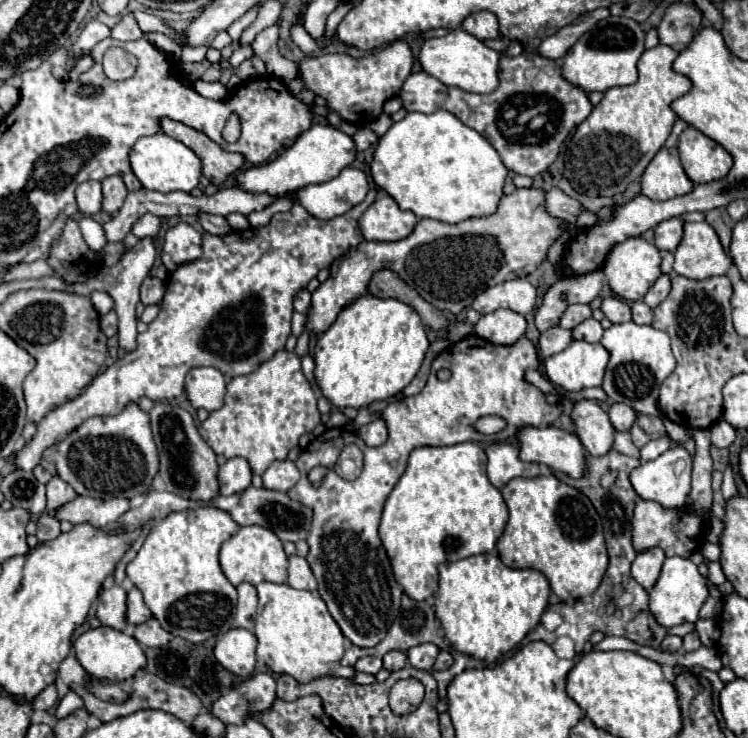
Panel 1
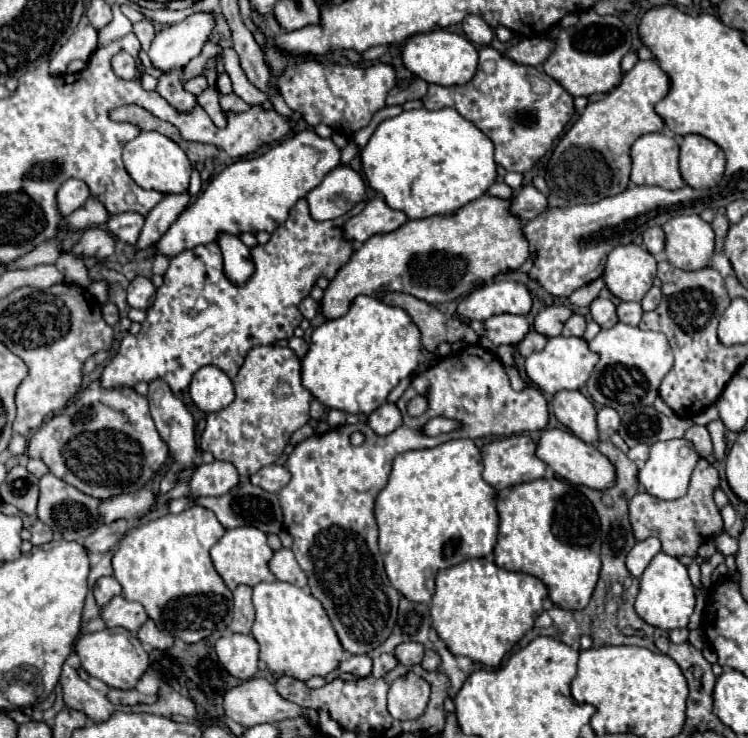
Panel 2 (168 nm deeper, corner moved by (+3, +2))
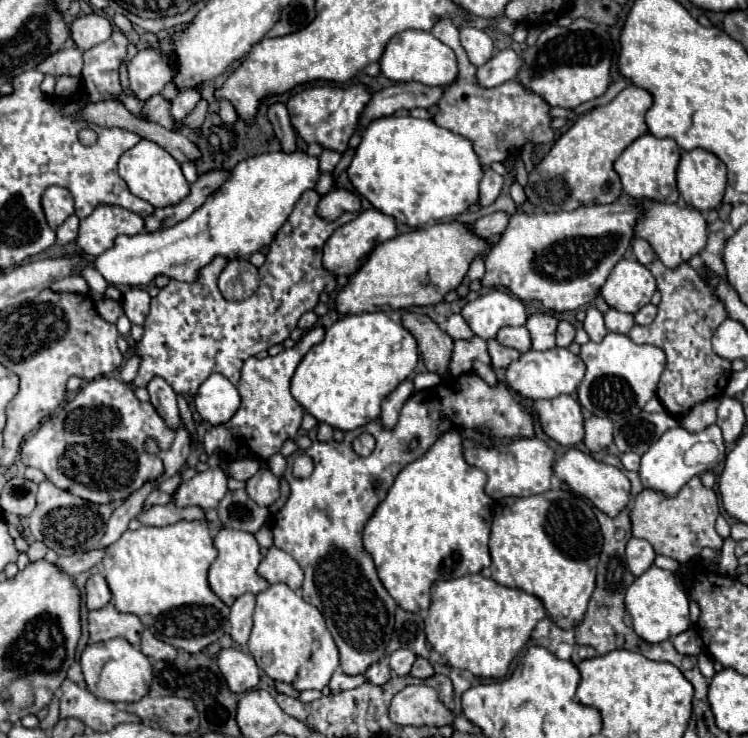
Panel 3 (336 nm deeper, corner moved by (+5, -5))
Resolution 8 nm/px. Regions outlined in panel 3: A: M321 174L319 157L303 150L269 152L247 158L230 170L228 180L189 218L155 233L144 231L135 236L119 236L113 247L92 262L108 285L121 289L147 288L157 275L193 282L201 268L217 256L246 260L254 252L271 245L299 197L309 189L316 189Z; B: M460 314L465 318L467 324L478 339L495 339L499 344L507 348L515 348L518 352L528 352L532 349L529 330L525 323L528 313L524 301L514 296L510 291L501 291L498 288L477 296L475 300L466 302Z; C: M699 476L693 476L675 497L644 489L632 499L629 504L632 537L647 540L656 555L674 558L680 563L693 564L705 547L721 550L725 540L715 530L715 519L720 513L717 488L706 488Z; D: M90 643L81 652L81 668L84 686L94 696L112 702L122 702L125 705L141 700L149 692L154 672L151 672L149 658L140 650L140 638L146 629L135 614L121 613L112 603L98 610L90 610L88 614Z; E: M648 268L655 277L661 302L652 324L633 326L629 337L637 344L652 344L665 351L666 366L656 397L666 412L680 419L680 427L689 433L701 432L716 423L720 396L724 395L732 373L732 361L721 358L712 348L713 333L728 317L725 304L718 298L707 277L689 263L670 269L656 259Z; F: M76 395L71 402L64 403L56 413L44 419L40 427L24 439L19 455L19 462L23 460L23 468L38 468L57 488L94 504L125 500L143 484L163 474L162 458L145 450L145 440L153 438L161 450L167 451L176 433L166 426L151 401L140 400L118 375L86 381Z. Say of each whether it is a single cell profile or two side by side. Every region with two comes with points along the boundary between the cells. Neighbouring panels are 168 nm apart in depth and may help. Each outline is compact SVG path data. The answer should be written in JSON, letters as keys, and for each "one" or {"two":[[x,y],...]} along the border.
{"A":"one","B":{"two":[[524,325],[504,326],[494,335],[494,338]]},"C":"one","D":{"two":[[90,643],[120,636],[139,647]]},"E":{"two":[[719,398],[712,397],[696,403],[679,418]]},"F":"one"}

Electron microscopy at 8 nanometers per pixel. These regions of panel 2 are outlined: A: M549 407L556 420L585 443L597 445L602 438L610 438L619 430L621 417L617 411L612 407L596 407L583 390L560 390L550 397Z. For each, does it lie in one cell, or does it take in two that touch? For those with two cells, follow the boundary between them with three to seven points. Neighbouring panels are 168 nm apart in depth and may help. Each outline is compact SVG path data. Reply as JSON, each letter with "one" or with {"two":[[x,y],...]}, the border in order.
{"A":{"two":[[597,407],[595,420],[601,438]]}}

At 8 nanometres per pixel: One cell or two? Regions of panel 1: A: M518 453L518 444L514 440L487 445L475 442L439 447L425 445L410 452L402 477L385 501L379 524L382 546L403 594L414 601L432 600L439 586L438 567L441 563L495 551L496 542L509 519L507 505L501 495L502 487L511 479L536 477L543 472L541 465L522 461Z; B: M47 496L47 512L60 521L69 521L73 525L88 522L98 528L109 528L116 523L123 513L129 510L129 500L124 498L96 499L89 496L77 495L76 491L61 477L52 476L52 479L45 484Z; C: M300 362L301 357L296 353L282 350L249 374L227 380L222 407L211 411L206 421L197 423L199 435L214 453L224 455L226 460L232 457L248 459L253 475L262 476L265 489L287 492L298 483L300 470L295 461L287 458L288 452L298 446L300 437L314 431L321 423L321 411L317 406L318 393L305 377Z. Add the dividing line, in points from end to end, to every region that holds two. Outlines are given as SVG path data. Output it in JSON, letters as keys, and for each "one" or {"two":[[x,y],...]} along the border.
{"A":{"two":[[484,445],[486,476],[500,490]]},"B":{"two":[[77,495],[63,503],[49,512]]},"C":{"two":[[286,458],[274,460],[262,475]]}}

